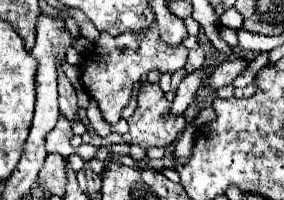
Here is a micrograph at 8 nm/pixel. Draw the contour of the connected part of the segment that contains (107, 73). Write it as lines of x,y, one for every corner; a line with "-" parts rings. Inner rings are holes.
153,23
145,33
123,33
117,37
109,37
101,33
101,37
93,43
93,49
87,53
87,63
81,63
81,83
89,97
93,97
103,113
103,119
109,125
115,125
121,119
121,111
127,107
129,97
133,93
133,85
141,81
143,75
151,71
159,73
175,73
187,61
187,49
169,47
159,37
159,27

